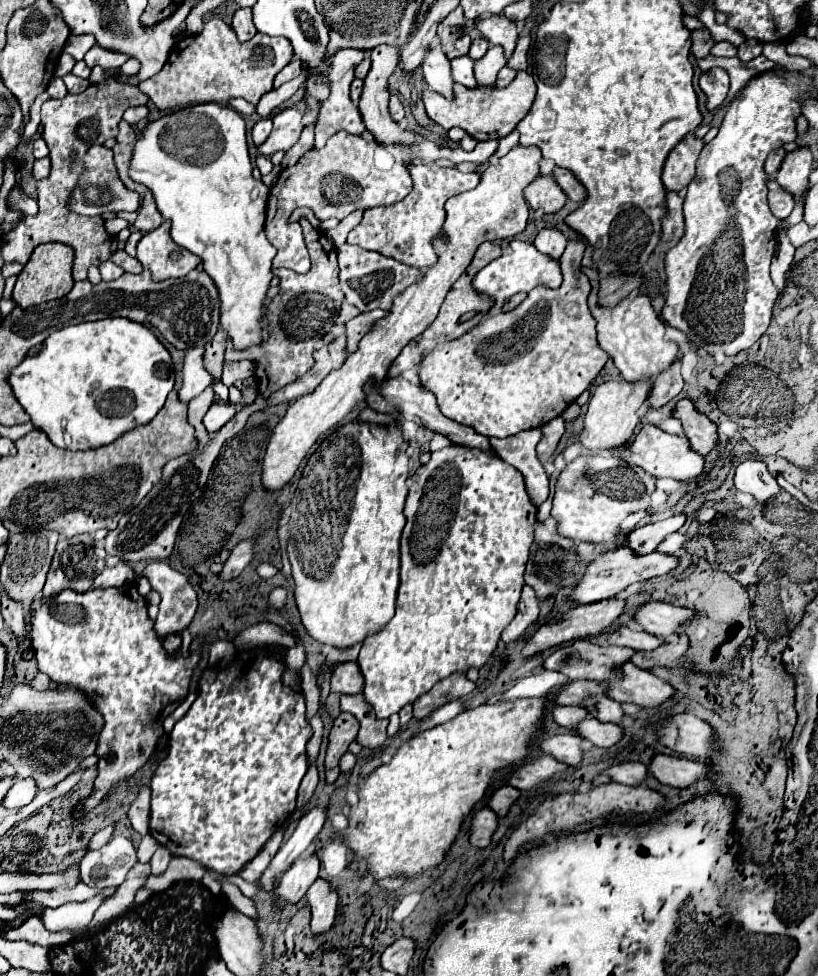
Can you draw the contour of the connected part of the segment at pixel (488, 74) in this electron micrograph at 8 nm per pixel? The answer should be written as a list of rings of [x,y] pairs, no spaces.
[[[491,46],[483,58],[479,58],[473,66],[473,72],[475,72],[475,80],[477,84],[495,84],[495,78],[497,78],[497,72],[507,64],[505,60],[505,54],[503,54],[503,48],[501,46]]]

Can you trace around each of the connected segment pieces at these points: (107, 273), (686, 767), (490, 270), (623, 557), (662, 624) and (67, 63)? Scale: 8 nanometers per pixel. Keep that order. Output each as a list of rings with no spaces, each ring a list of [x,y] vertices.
[[[111,260],[103,262],[103,264],[99,266],[99,270],[101,270],[101,276],[103,276],[103,280],[105,280],[105,282],[115,280],[117,276],[121,276],[121,274],[123,274],[123,270],[121,270],[117,264],[113,264]]]
[[[655,754],[647,766],[647,772],[661,784],[669,784],[675,788],[687,788],[695,782],[695,778],[713,778],[713,772],[707,764],[667,754]]]
[[[517,238],[509,242],[509,248],[499,258],[495,258],[485,268],[481,268],[473,280],[473,286],[479,292],[485,292],[495,298],[495,308],[501,308],[517,292],[531,292],[537,284],[547,284],[551,288],[557,288],[561,284],[559,260],[541,254],[533,242],[523,242]]]
[[[617,548],[613,552],[605,552],[605,554],[597,556],[587,566],[583,578],[577,582],[577,586],[567,596],[567,600],[571,600],[577,606],[579,604],[593,604],[593,602],[599,602],[603,598],[611,598],[613,594],[625,590],[629,584],[663,576],[663,574],[671,572],[675,566],[677,566],[677,558],[667,556],[667,554],[653,552],[653,554],[647,554],[647,556],[629,556],[629,552],[621,552],[621,548]]]
[[[655,600],[643,604],[633,614],[633,620],[645,632],[659,636],[659,638],[667,638],[667,636],[677,634],[679,626],[685,620],[691,620],[691,618],[693,618],[693,610],[673,606],[673,604],[665,604],[665,602],[655,602]]]
[[[61,54],[57,68],[55,68],[55,76],[65,76],[67,72],[71,72],[71,68],[75,66],[75,60],[69,54]]]

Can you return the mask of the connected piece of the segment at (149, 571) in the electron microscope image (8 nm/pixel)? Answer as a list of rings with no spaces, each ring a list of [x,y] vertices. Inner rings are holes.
[[[159,560],[149,562],[141,570],[141,576],[145,576],[153,590],[161,594],[161,606],[155,620],[157,636],[165,638],[173,632],[181,634],[197,610],[197,594],[189,580]]]

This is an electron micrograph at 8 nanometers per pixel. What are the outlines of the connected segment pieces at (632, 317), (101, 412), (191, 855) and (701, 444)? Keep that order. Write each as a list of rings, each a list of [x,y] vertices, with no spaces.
[[[581,266],[581,272],[589,278],[589,282],[593,286],[591,296],[589,296],[589,306],[597,320],[599,346],[613,358],[615,366],[621,370],[621,376],[625,376],[627,380],[637,380],[637,378],[639,380],[655,380],[661,370],[665,370],[669,364],[673,364],[677,360],[679,348],[673,340],[667,338],[665,324],[657,318],[647,292],[627,296],[619,304],[607,308],[597,302],[597,292],[599,292],[597,268]]]
[[[101,318],[65,326],[41,342],[39,352],[29,352],[17,368],[9,372],[9,386],[29,414],[31,424],[45,432],[47,438],[65,450],[89,450],[113,442],[127,428],[137,428],[149,422],[165,404],[167,394],[173,390],[171,356],[155,334],[127,318]]]
[[[253,648],[253,650],[237,652],[233,662],[225,668],[207,666],[203,670],[203,674],[199,676],[197,700],[191,704],[189,712],[171,730],[171,734],[169,734],[169,752],[159,762],[159,766],[155,768],[153,776],[151,776],[151,782],[149,782],[149,788],[151,788],[149,834],[161,846],[165,846],[171,852],[171,856],[189,858],[189,860],[197,862],[199,866],[203,866],[205,870],[213,870],[213,872],[223,874],[223,876],[237,874],[247,862],[251,862],[257,856],[257,852],[263,848],[263,844],[275,834],[275,830],[281,828],[281,824],[293,814],[295,800],[297,800],[297,790],[299,790],[299,784],[301,784],[301,780],[307,772],[307,748],[305,746],[307,746],[313,730],[311,730],[311,726],[305,718],[305,698],[303,698],[303,692],[293,690],[291,686],[283,684],[281,676],[285,672],[285,660],[283,658],[275,660],[275,654],[277,654],[277,650],[273,650],[273,648]]]
[[[687,398],[679,400],[671,414],[673,414],[673,418],[681,420],[685,438],[689,440],[689,446],[697,454],[705,456],[717,444],[715,424],[707,416],[697,412],[697,408],[695,408],[695,404],[691,400],[687,400]]]

